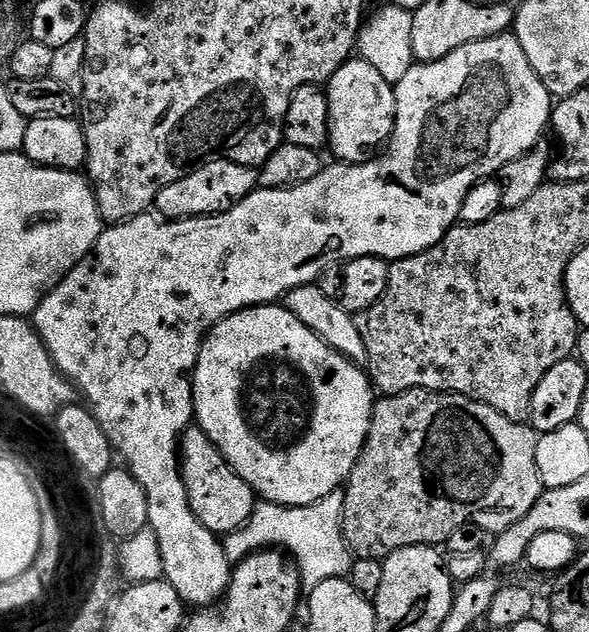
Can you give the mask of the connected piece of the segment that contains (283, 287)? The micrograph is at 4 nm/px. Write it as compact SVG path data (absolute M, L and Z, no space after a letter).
M512 34L491 36L488 40L475 40L472 44L463 44L460 48L453 48L450 54L446 54L446 58L429 64L413 63L410 71L394 87L396 89L396 125L392 131L392 139L386 145L388 156L381 155L379 158L367 160L364 164L332 162L329 168L328 165L321 167L320 173L310 178L310 182L293 184L287 188L257 187L256 191L250 193L245 200L239 200L237 204L224 212L217 212L215 216L192 216L188 220L161 222L155 215L145 214L135 216L133 220L123 220L121 224L105 227L88 256L72 267L52 291L47 292L44 301L36 307L30 317L32 327L42 338L56 368L68 379L68 383L79 395L80 392L84 395L83 403L102 426L106 438L112 444L113 453L119 459L120 456L124 459L121 460L123 467L127 468L129 474L138 482L138 486L142 486L142 490L146 492L148 528L158 542L158 550L164 567L163 579L167 580L170 586L174 586L174 590L178 590L185 605L215 605L228 591L234 571L221 537L215 532L206 530L206 526L198 522L190 506L190 498L180 471L178 451L180 437L194 420L191 375L196 369L200 345L204 343L204 337L211 332L212 325L222 322L230 314L241 312L244 308L257 308L259 304L274 304L283 301L290 290L298 286L317 283L320 275L331 264L339 264L342 260L353 260L359 256L377 256L391 262L400 260L403 256L416 256L428 248L433 248L459 221L462 202L475 184L495 177L507 164L514 162L520 156L525 156L527 152L531 152L537 144L541 143L543 136L540 135L543 134L544 128L546 132L549 127L554 107L553 96L546 90L542 78L534 74L534 66L530 66L530 58L526 58L522 46Z

